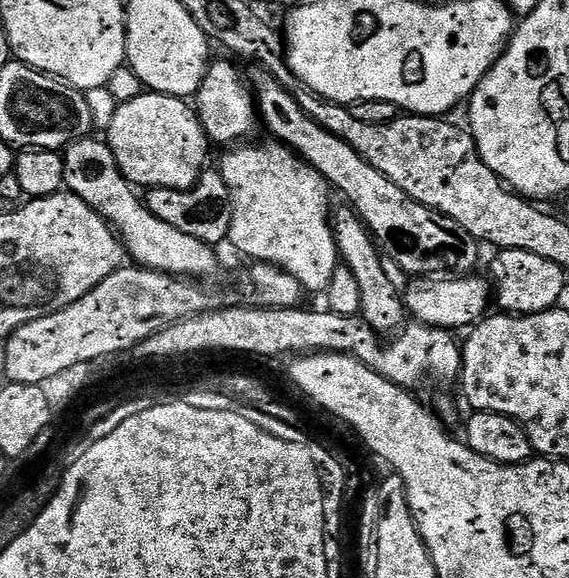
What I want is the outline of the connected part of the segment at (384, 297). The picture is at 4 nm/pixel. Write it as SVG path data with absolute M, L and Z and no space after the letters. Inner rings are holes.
M342 207L330 214L331 230L335 233L335 246L339 249L342 264L352 273L360 291L360 309L363 321L380 335L394 334L404 324L405 306L401 293L395 290L385 276L382 266L383 257L375 238L367 231L359 214L350 207ZM399 325L399 326L398 326ZM396 328L396 329L395 329ZM395 329L395 330L394 330Z

